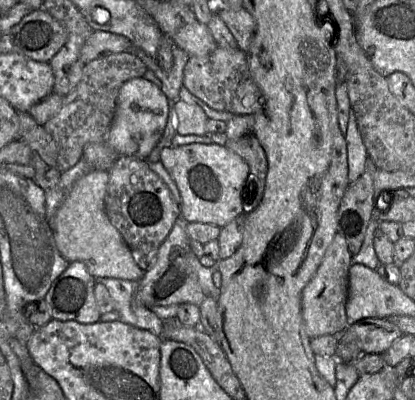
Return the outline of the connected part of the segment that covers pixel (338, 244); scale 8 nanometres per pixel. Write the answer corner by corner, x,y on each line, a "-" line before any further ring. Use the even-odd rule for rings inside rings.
337,232
317,271
304,287
301,295
302,317
306,333
311,339
322,335
338,336
348,328
346,304
349,293
349,269
353,263
352,257
347,240

